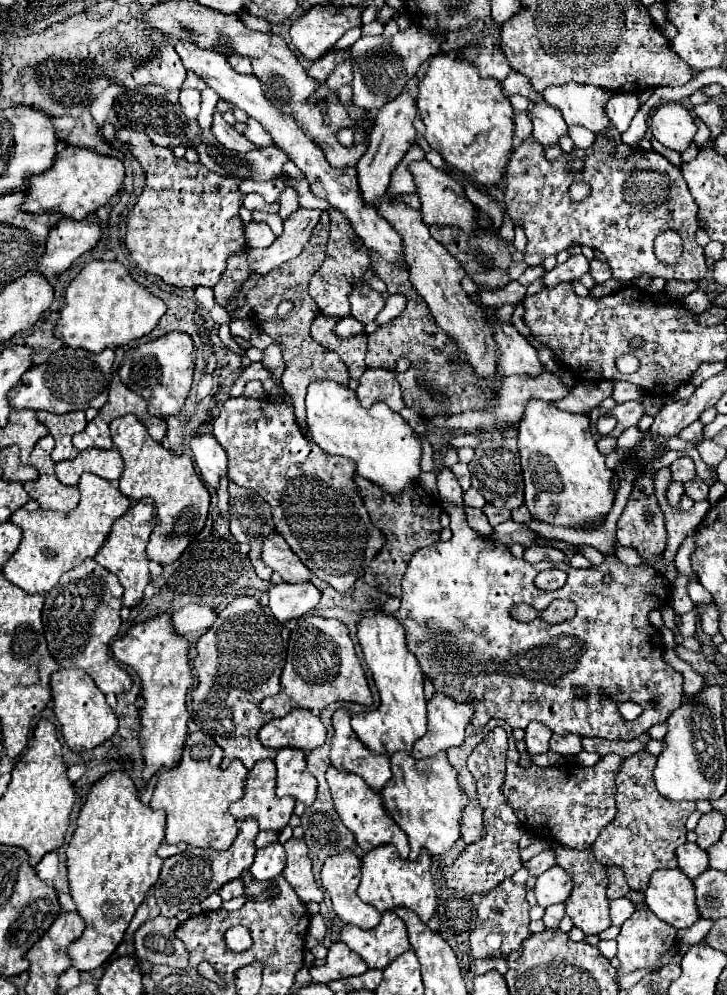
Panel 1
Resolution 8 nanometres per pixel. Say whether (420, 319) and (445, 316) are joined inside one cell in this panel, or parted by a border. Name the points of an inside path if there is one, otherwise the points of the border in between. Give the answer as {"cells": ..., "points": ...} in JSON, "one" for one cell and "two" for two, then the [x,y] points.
{"cells":"two","points":[[410,281],[417,290],[418,296],[421,296],[427,302],[430,314],[433,314],[437,325],[454,339],[457,347],[463,352]]}

